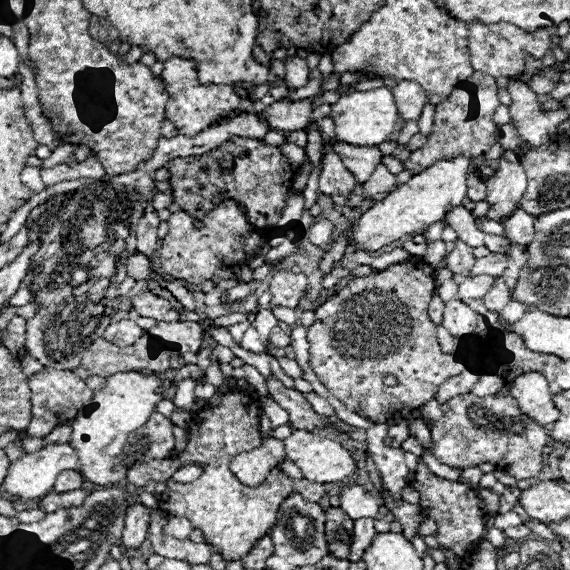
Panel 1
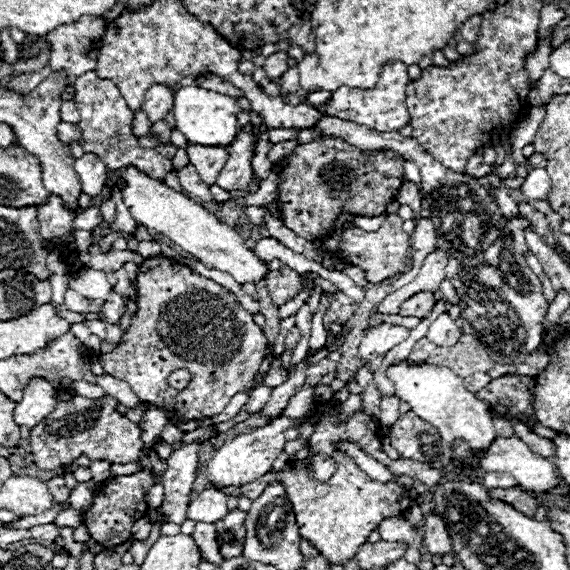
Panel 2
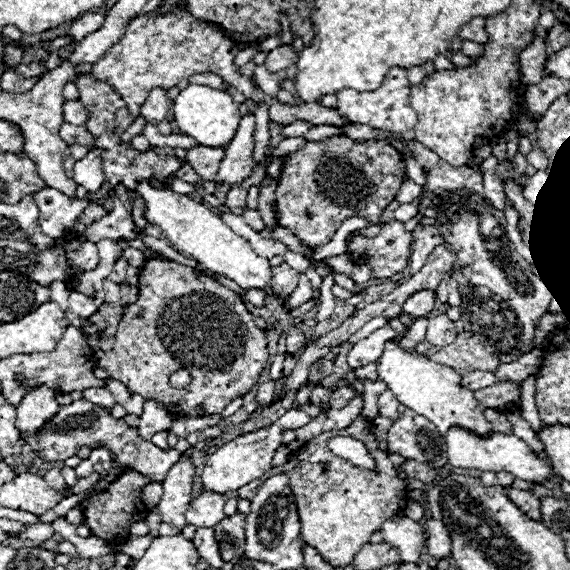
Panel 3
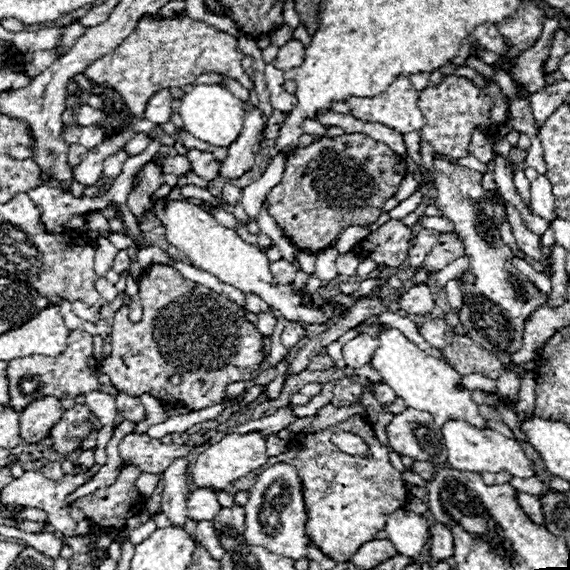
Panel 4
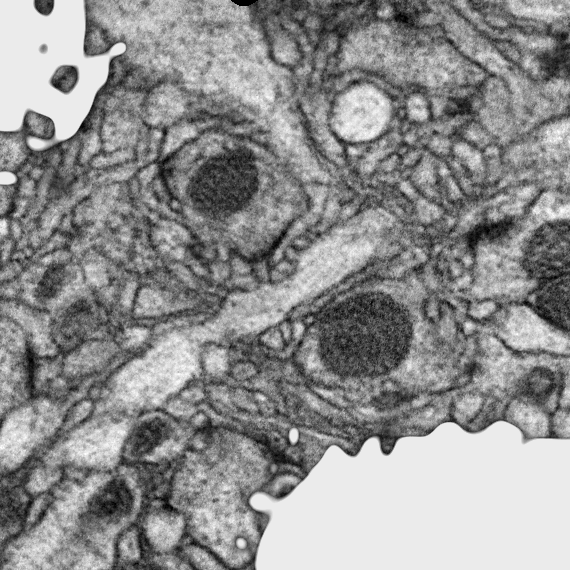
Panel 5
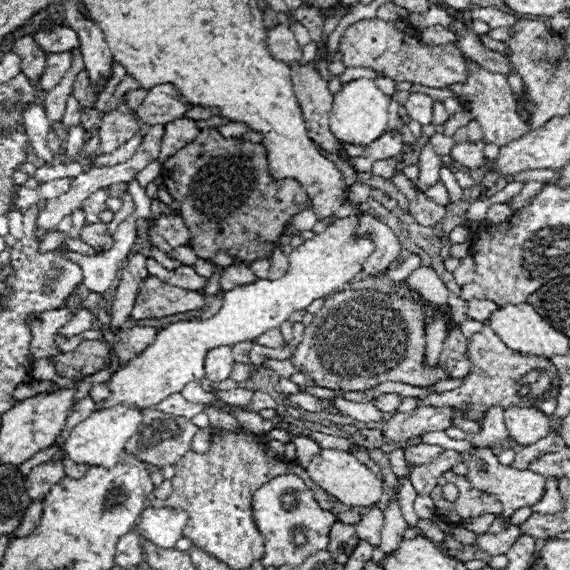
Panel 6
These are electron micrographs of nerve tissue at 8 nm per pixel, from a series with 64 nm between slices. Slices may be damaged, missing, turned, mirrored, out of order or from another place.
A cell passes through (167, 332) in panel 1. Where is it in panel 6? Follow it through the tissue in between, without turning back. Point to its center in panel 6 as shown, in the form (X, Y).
(220, 365)

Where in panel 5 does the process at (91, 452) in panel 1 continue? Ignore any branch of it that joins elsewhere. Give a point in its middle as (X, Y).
(146, 383)

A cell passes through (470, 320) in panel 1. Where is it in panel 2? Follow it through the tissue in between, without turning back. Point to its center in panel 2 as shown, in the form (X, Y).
(111, 310)

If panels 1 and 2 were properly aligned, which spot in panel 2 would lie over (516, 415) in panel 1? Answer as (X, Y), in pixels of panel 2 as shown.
(53, 415)

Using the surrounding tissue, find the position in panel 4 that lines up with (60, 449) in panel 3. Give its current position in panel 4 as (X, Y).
(61, 449)

